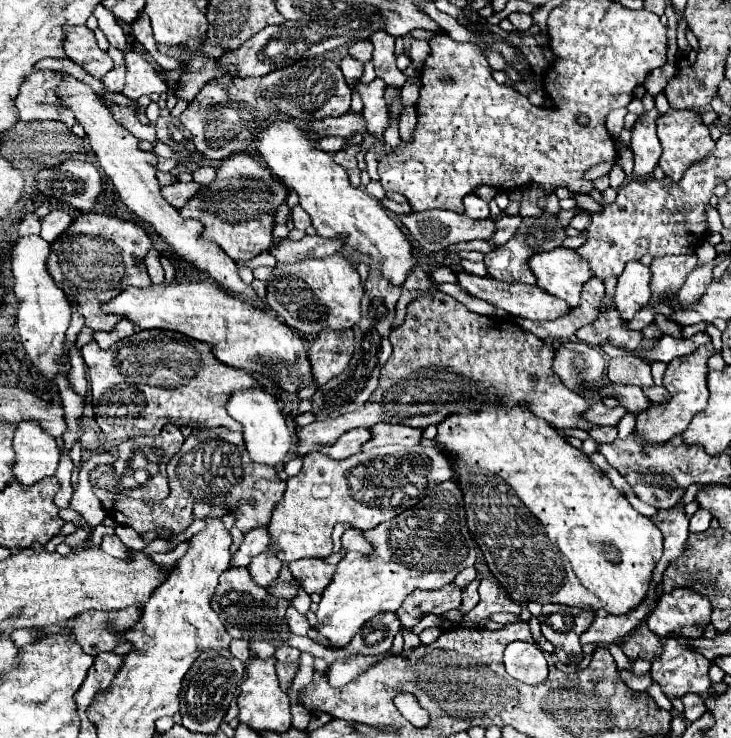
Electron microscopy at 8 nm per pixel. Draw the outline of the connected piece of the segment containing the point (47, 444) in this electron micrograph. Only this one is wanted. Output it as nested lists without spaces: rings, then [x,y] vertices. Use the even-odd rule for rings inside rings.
[[[21,422],[13,436],[15,464],[13,476],[21,484],[37,484],[39,480],[53,476],[59,464],[59,448],[55,438],[45,434],[35,422]]]

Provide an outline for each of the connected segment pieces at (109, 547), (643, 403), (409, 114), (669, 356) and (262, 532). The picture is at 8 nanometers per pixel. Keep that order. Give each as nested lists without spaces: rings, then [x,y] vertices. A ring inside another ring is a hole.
[[[103,536],[103,542],[101,542],[103,550],[115,558],[127,558],[129,556],[129,548],[117,538],[117,536]]]
[[[609,384],[599,388],[599,396],[615,396],[619,400],[619,404],[623,404],[629,412],[633,414],[641,414],[645,410],[649,410],[653,406],[653,402],[645,396],[643,388],[639,386],[623,386],[623,384]]]
[[[409,106],[401,114],[401,120],[399,120],[399,134],[405,144],[409,144],[409,140],[413,140],[413,128],[417,126],[415,122],[417,122],[417,110],[415,110],[415,106]]]
[[[697,332],[697,334],[691,336],[691,338],[663,336],[663,338],[659,340],[659,344],[655,344],[653,348],[649,348],[649,350],[643,352],[643,358],[645,358],[647,362],[659,360],[659,362],[669,364],[673,358],[677,358],[677,356],[687,356],[689,352],[693,352],[697,346],[701,346],[701,344],[705,344],[705,342],[711,342],[711,338],[707,336],[707,332]]]
[[[265,526],[249,530],[245,534],[243,544],[239,546],[239,550],[231,556],[231,566],[243,566],[243,568],[247,568],[251,564],[253,556],[261,554],[269,546],[269,540],[271,540],[271,536],[269,536],[269,532],[267,532]]]

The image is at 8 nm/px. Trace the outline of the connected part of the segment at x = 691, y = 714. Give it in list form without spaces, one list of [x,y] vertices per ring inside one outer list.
[[[683,696],[681,702],[683,702],[683,708],[685,708],[683,716],[685,716],[687,722],[695,722],[705,712],[705,704],[703,704],[701,696]]]

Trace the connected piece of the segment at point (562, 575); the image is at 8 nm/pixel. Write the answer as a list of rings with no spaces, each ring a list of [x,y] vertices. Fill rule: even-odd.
[[[481,402],[479,410],[457,412],[453,416],[447,416],[437,426],[437,436],[433,438],[433,444],[443,448],[447,452],[449,460],[453,462],[453,472],[455,472],[453,478],[459,482],[459,488],[463,492],[463,506],[467,510],[473,510],[473,516],[475,516],[475,522],[467,522],[467,526],[469,526],[471,534],[475,536],[475,542],[479,544],[489,570],[493,572],[497,582],[509,592],[509,596],[515,602],[535,600],[541,604],[559,602],[559,604],[577,606],[577,608],[591,608],[591,610],[607,608],[607,612],[611,612],[611,614],[625,614],[625,612],[631,612],[633,608],[637,608],[641,604],[641,600],[647,594],[649,582],[651,582],[651,572],[663,554],[663,536],[661,536],[659,528],[651,522],[651,518],[639,514],[627,502],[627,498],[611,486],[607,476],[597,466],[593,466],[593,462],[589,460],[587,454],[573,448],[549,422],[533,416],[529,412],[529,404],[517,404],[517,406],[507,408],[503,404]]]

